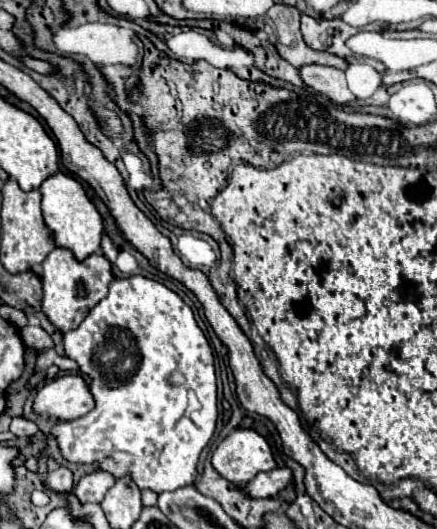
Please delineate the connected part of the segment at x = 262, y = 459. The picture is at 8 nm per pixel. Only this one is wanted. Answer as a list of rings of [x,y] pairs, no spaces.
[[[235,429],[231,431],[213,451],[213,469],[227,481],[243,487],[257,473],[271,471],[277,467],[273,451],[263,435],[255,429]]]

